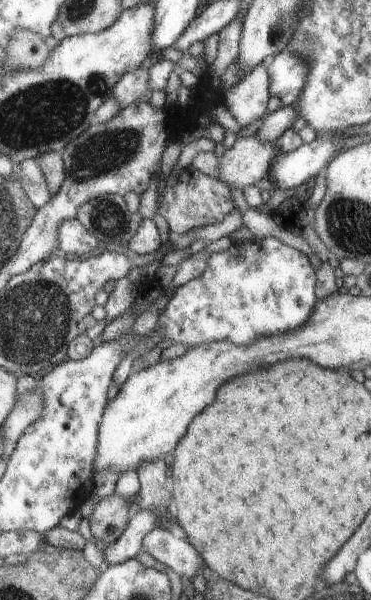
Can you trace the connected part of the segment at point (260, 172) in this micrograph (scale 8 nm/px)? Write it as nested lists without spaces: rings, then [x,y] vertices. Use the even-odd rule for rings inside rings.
[[[257,134],[249,136],[236,136],[236,142],[231,149],[225,150],[223,156],[219,158],[219,178],[229,187],[232,185],[243,189],[245,186],[250,186],[257,180],[263,179],[270,167],[270,162],[274,159],[280,149],[276,140],[266,142]]]

